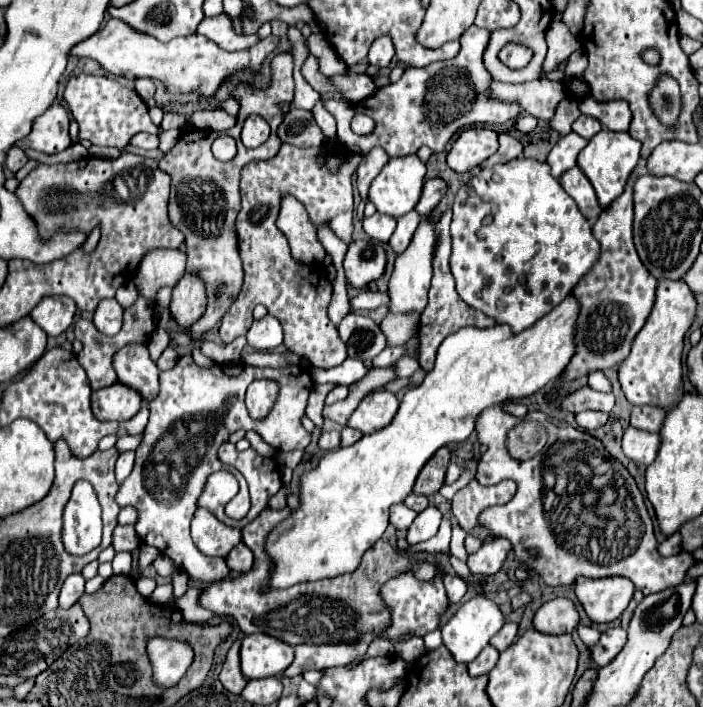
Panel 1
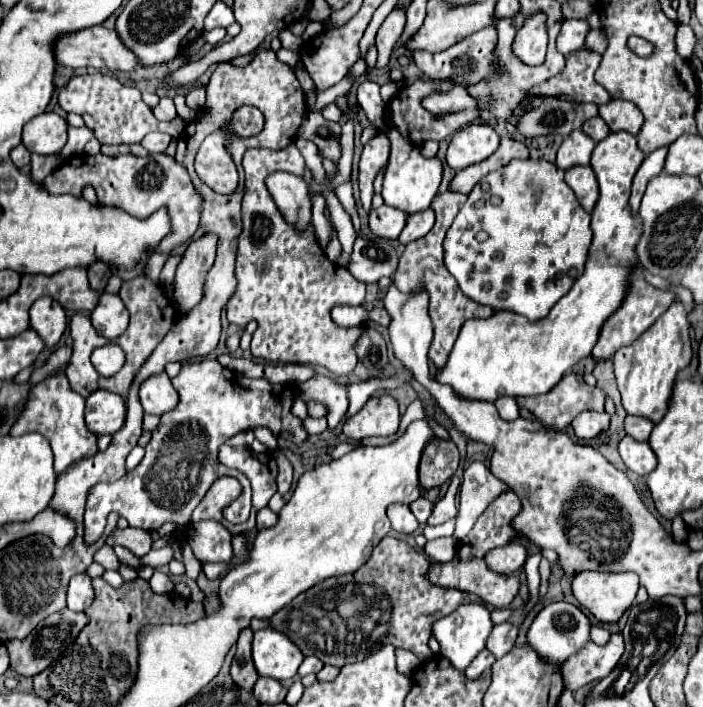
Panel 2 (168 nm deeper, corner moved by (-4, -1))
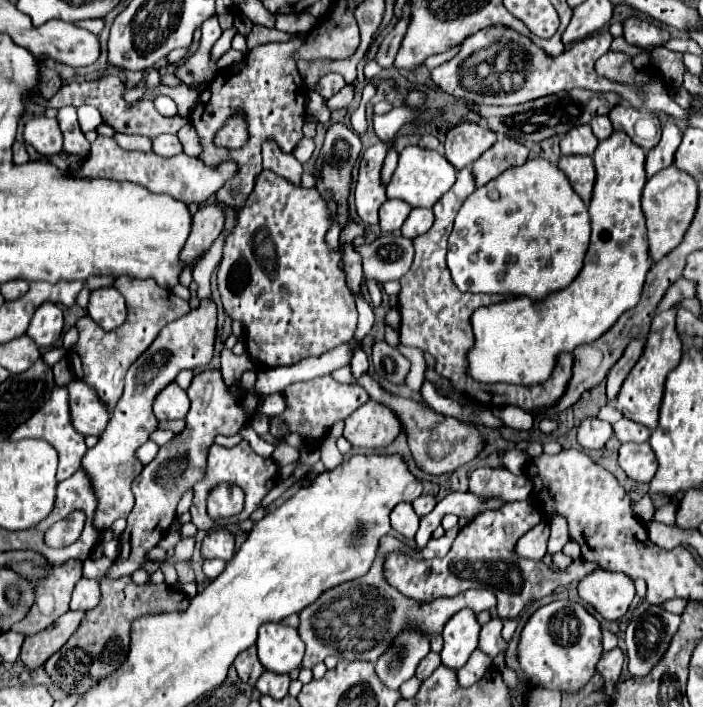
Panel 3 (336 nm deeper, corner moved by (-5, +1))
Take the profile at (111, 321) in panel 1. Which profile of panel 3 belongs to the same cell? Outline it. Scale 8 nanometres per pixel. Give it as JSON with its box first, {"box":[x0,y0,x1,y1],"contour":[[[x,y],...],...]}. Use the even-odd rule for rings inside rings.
{"box":[88,287,126,331],"contour":[[[114,287],[94,289],[88,301],[88,315],[106,331],[118,329],[126,319],[126,303],[124,297]]]}

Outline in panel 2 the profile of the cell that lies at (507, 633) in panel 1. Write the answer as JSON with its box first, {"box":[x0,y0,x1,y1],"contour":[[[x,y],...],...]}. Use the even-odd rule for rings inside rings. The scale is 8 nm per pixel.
{"box":[487,623,517,659],"contour":[[[501,623],[501,625],[495,625],[495,629],[491,631],[489,639],[487,639],[487,649],[497,657],[501,659],[503,655],[507,655],[513,645],[515,645],[515,639],[517,639],[517,627],[513,623]]]}

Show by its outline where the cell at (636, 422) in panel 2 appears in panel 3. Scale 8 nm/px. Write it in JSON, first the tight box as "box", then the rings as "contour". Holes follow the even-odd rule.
{"box":[612,419,650,443],"contour":[[[620,419],[618,423],[612,425],[614,427],[614,435],[620,439],[620,443],[646,443],[650,437],[650,429],[646,429],[644,425],[638,425],[630,419]]]}

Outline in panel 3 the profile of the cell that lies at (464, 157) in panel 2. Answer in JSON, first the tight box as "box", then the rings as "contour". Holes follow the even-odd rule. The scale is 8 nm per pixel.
{"box":[444,123,496,167],"contour":[[[460,123],[446,133],[444,155],[456,167],[470,167],[496,143],[496,133],[478,123]]]}

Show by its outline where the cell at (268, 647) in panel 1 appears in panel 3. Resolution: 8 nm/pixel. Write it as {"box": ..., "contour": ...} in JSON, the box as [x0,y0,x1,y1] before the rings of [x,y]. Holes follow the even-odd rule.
{"box":[256,623,304,673],"contour":[[[264,623],[256,645],[260,663],[274,673],[290,673],[298,669],[304,657],[304,643],[298,629],[284,623]]]}

